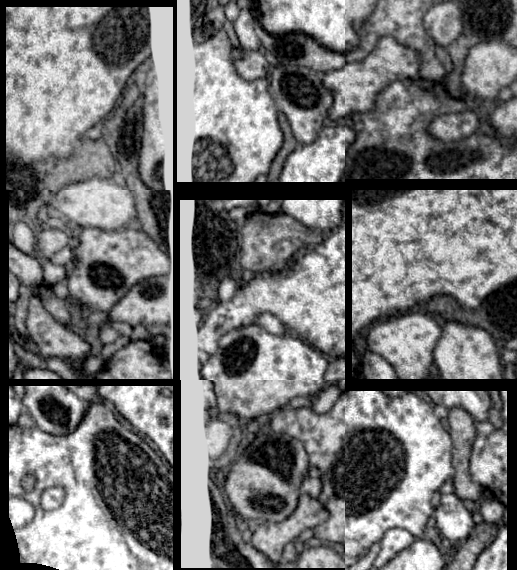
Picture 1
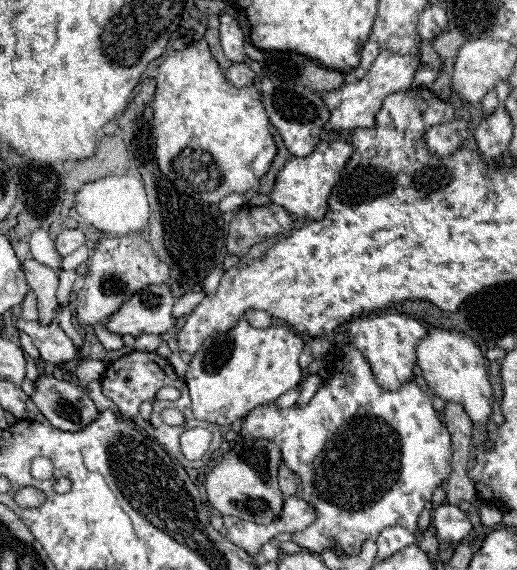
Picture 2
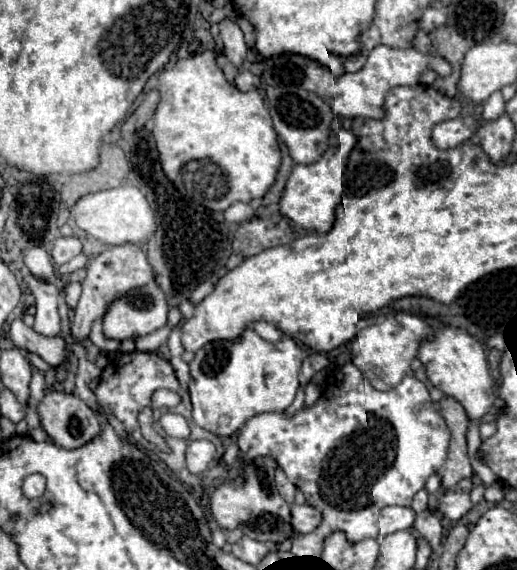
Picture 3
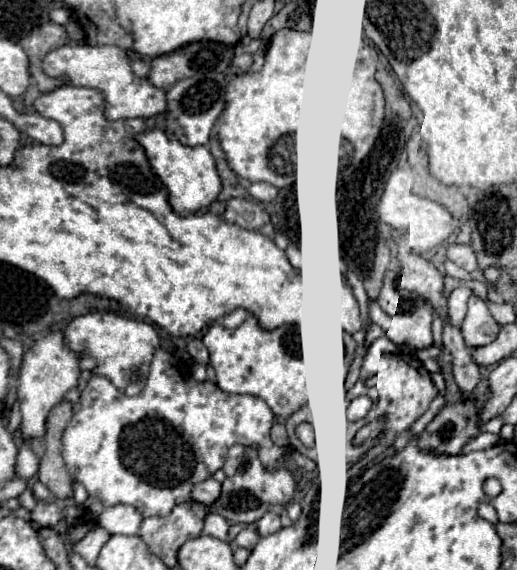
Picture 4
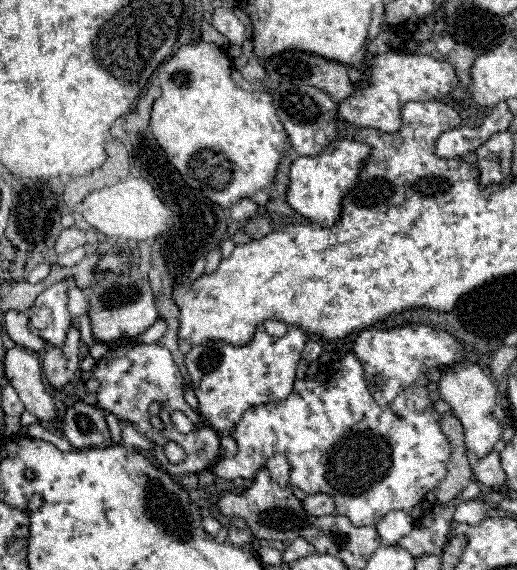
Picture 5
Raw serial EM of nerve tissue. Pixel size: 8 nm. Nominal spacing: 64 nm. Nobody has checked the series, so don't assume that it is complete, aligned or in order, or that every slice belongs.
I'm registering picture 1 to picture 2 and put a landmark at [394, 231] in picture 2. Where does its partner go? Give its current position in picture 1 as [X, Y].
[415, 228]

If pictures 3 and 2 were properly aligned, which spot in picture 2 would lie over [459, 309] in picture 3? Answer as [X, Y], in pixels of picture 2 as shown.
[460, 318]

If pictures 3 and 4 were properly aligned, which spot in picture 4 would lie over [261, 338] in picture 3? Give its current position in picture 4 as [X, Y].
[246, 321]

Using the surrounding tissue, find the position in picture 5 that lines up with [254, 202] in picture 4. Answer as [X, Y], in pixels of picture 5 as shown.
[249, 216]

